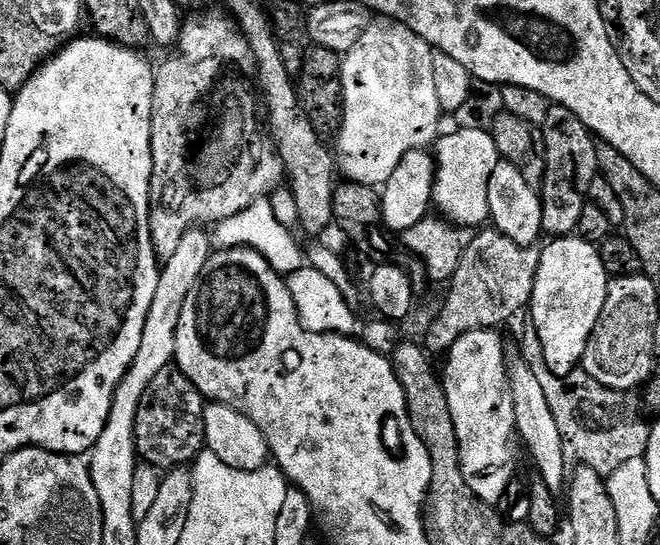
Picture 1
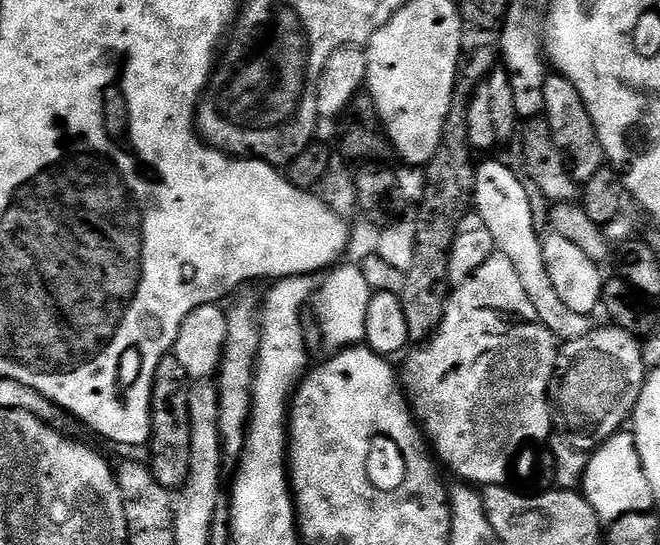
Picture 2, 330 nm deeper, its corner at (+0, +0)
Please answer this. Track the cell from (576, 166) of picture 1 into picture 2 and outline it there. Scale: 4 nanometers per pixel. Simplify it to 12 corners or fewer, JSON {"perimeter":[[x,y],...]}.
{"perimeter":[[544,79],[543,119],[577,182],[606,157],[574,82]]}

